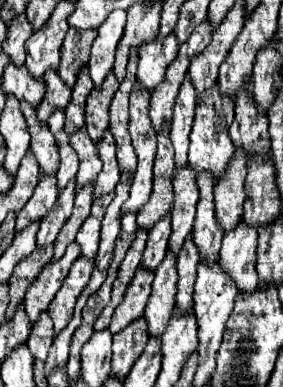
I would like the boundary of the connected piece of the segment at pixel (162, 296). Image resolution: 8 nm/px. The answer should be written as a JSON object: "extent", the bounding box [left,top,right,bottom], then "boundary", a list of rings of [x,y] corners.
{"extent":[144,253,178,337],"boundary":[[[166,253],[166,259],[154,271],[152,293],[150,293],[146,311],[144,311],[150,337],[162,337],[162,333],[166,331],[166,325],[174,309],[176,281],[178,281],[176,257],[172,253]]]}

